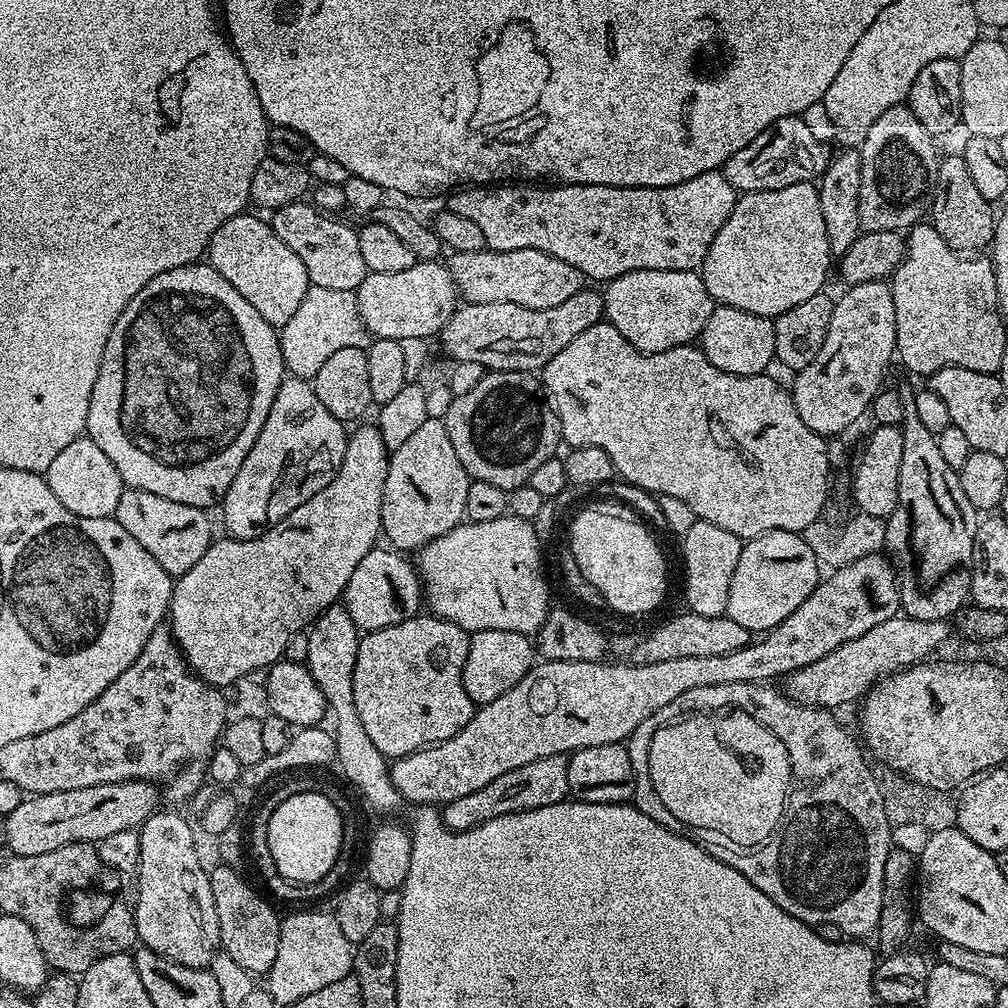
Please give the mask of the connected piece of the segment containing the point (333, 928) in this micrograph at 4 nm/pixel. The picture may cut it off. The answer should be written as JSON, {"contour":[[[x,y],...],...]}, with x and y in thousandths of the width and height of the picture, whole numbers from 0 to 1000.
{"contour":[[[290,905],[278,914],[276,950],[264,965],[266,985],[275,997],[288,998],[335,970],[343,970],[351,960],[351,938],[339,927],[332,908],[325,905]]]}

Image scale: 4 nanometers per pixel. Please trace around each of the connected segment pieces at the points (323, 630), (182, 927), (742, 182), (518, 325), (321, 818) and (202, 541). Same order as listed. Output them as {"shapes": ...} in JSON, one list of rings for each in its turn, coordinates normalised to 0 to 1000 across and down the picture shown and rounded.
{"shapes":[[[[330,601],[318,607],[310,616],[304,627],[306,633],[306,667],[315,677],[321,695],[325,698],[327,710],[333,713],[332,757],[345,769],[349,778],[357,781],[357,786],[377,806],[389,806],[399,798],[395,784],[389,775],[386,755],[367,736],[359,712],[355,712],[355,700],[351,700],[351,657],[355,657],[355,641],[358,626],[351,621],[347,609],[340,601]]],[[[156,804],[138,822],[141,835],[139,859],[134,866],[135,893],[135,932],[140,938],[181,958],[206,960],[210,951],[219,943],[218,924],[216,923],[216,903],[212,899],[212,883],[207,862],[202,862],[198,845],[194,842],[194,829],[190,821],[175,806]]],[[[785,115],[784,117],[772,117],[772,121],[768,121],[760,129],[756,129],[756,133],[752,133],[752,137],[748,137],[740,145],[736,145],[736,149],[732,149],[732,153],[728,153],[718,162],[716,170],[718,176],[724,181],[724,185],[728,185],[731,191],[737,192],[739,190],[776,188],[780,185],[813,180],[822,162],[823,151],[821,155],[820,145],[806,132],[805,125],[798,120],[798,117]]],[[[576,288],[569,296],[562,296],[558,304],[542,308],[526,308],[510,300],[457,301],[435,330],[435,338],[449,358],[474,359],[481,367],[490,369],[531,370],[539,366],[554,347],[569,339],[577,327],[596,320],[598,293],[594,289],[583,289]]],[[[296,787],[280,796],[266,813],[268,845],[272,859],[276,859],[276,867],[300,877],[313,876],[319,872],[331,861],[337,849],[340,817],[335,802],[319,787]]],[[[124,483],[121,494],[117,494],[113,515],[153,553],[153,558],[157,558],[161,565],[174,573],[185,569],[185,565],[188,565],[188,562],[192,562],[210,541],[212,529],[206,511],[201,504],[169,498],[169,494],[157,494],[157,490]]]]}

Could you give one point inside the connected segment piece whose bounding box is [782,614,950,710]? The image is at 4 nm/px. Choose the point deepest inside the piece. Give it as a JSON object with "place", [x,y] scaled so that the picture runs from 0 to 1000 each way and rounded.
{"place":[839,669]}

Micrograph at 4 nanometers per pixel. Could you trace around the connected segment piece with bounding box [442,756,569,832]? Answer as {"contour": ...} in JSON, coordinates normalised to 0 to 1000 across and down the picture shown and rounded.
{"contour":[[[543,750],[534,752],[534,756],[522,756],[522,760],[514,760],[514,764],[490,772],[490,776],[478,780],[478,784],[470,784],[470,788],[462,788],[462,792],[450,792],[450,796],[439,799],[440,818],[451,825],[461,825],[478,815],[486,815],[486,812],[498,812],[498,808],[550,800],[564,789],[563,763],[563,755],[560,750]]]}

